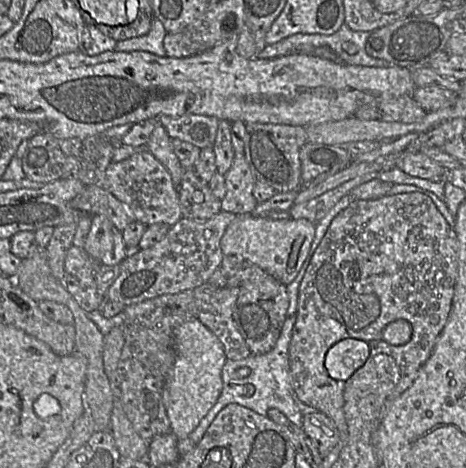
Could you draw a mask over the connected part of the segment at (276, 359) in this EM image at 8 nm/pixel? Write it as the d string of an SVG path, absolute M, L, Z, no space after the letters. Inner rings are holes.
M349 194L343 196L331 209L330 211L318 222L316 223L315 236L311 245L311 249L307 259L305 260L302 268L300 269L297 277L288 285L287 293L289 296L289 307L286 314L286 319L284 321L280 336L276 341L275 345L266 353L262 354L252 354L248 355L242 360L228 360L222 368L222 381L223 389L222 392L214 404L214 406L209 410L209 412L202 418L198 426L195 428L193 433L190 433L188 438L194 445L196 445L206 433L208 427L215 419L216 415L228 404L236 403L248 409L251 409L258 414L267 415L269 409L274 408L283 413L290 422L300 423L300 405L295 398L294 391L292 388L292 377L290 371L290 357L289 357L289 346L292 338L292 332L294 324L297 318L298 311L298 293L299 287L302 279L305 275L307 267L310 263L311 256L320 244L322 238L324 237L331 221L333 218L343 209L345 209L352 202ZM241 367L248 367L251 369L251 373L246 377L238 377L237 370ZM251 384L254 386L255 391L251 396L240 395L235 390L235 385L245 385Z

